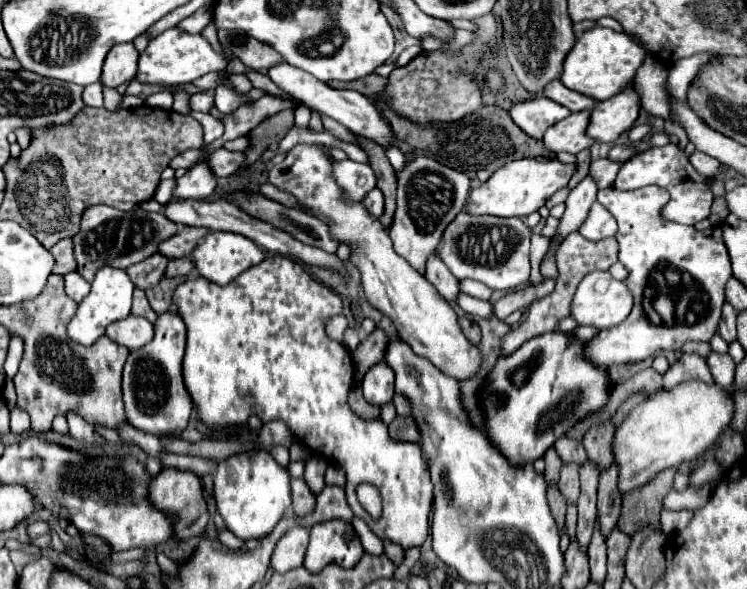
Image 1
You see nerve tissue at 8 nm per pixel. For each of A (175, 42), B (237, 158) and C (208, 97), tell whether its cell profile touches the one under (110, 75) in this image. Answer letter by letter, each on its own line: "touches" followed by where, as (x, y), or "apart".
A: touches (137, 66)
B: apart
C: apart

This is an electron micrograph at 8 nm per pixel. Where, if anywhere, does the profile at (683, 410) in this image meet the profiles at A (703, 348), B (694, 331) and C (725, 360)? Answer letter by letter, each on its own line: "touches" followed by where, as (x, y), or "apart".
A: apart
B: apart
C: touches (720, 384)

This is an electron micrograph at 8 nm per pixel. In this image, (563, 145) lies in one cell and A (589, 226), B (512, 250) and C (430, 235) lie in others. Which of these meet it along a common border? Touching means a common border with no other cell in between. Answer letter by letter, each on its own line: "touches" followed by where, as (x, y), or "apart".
A: apart
B: apart
C: apart

